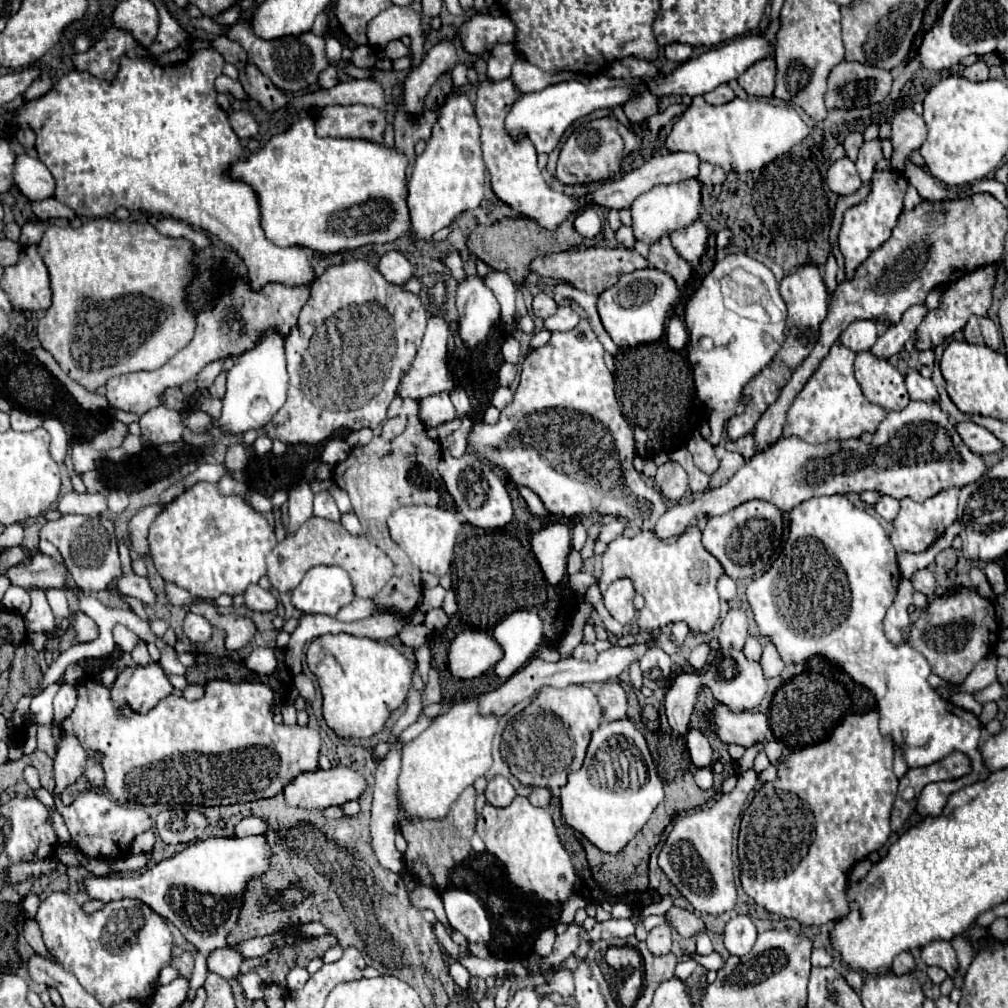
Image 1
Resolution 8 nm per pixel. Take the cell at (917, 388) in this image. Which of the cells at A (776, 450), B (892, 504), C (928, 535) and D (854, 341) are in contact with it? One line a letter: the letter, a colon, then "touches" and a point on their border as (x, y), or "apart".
A: touches (924, 400)
B: apart
C: apart
D: apart

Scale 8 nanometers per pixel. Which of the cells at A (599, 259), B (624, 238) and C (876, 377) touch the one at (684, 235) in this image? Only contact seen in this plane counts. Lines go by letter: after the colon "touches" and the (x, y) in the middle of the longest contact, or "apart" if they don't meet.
A: apart
B: apart
C: apart

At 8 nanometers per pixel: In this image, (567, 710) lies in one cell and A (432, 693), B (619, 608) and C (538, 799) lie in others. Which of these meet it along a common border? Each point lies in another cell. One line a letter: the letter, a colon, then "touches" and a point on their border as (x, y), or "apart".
A: apart
B: apart
C: touches (542, 787)

